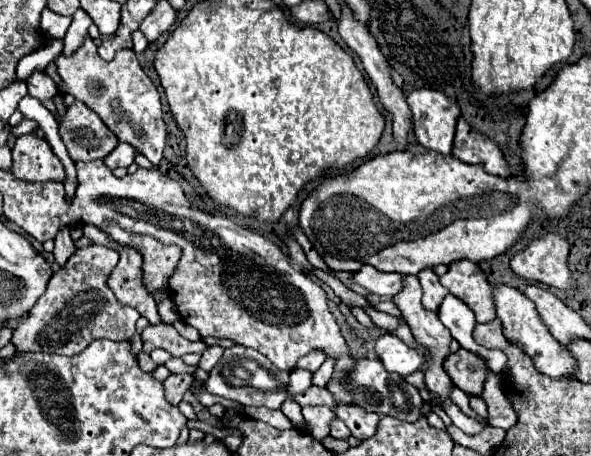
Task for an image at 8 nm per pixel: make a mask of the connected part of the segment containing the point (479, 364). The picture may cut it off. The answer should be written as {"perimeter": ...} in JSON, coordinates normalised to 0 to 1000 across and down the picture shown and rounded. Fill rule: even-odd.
{"perimeter":[[[778,763],[775,772],[768,772],[755,785],[751,811],[761,820],[765,838],[792,868],[816,864],[826,807],[822,807],[822,794],[809,776],[799,776],[799,772]]]}

